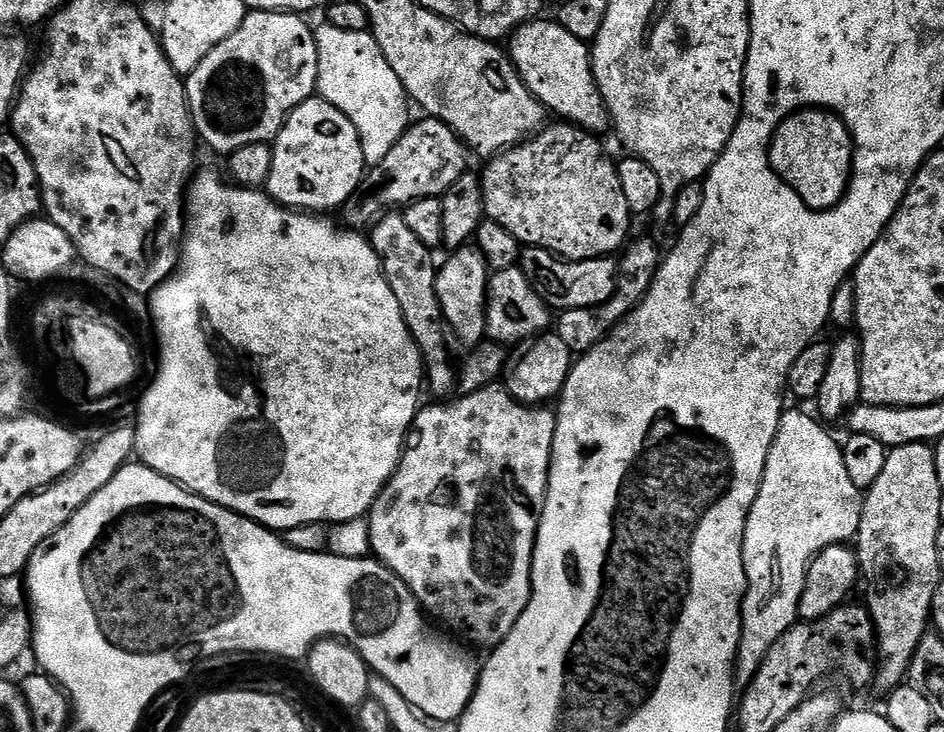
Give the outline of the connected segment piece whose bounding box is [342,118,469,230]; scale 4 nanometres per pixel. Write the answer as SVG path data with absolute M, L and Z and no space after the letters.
M431 118L420 119L424 120L418 121L417 124L416 121L409 123L408 128L402 134L402 138L398 138L394 150L390 150L390 154L386 154L386 158L382 158L382 162L375 165L367 173L364 183L360 185L360 189L344 205L342 215L344 215L345 221L343 220L343 223L349 229L363 229L363 224L365 226L371 225L379 220L384 213L403 210L416 200L430 198L431 196L443 197L450 190L450 186L454 186L454 182L458 182L465 176L467 168L464 167L468 164L469 153L466 151L464 141L456 135L454 129L446 126L442 121Z

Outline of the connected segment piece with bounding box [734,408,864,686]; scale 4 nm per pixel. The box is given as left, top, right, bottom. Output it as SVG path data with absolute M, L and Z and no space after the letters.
M796 408L790 409L789 412L788 409L781 411L778 434L766 458L764 481L758 490L758 498L754 498L754 506L746 522L744 565L748 589L744 595L740 645L736 651L734 665L734 680L737 685L751 684L770 648L797 623L799 599L802 598L803 584L806 582L808 566L813 557L826 547L851 541L862 518L864 496L862 490L854 486L854 482L850 482L844 461L844 449L838 440L836 444L835 438L823 428L825 425L809 412L799 412Z

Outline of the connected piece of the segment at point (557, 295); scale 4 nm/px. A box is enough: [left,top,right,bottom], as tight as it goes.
[519,247,619,312]

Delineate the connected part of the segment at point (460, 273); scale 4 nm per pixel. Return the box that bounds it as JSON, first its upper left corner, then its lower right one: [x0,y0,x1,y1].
[436,246,490,346]

